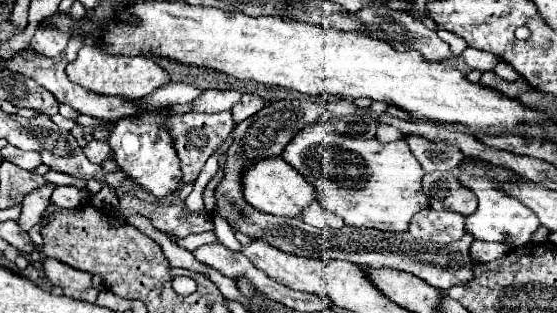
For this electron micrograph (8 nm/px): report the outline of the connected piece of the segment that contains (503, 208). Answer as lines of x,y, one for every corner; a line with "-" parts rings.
463,171
457,177
457,181
461,183
461,187
473,191
479,199
477,211
473,215
465,217
465,231
471,233
473,239
477,239
477,241
501,241
501,243
505,239
511,239
513,247
521,247
521,245
527,245
531,241
533,231
539,227
539,219
527,205
523,205
517,197
509,197
497,183
493,183
487,177
475,177
475,175
469,175

